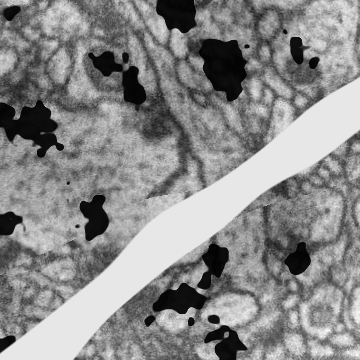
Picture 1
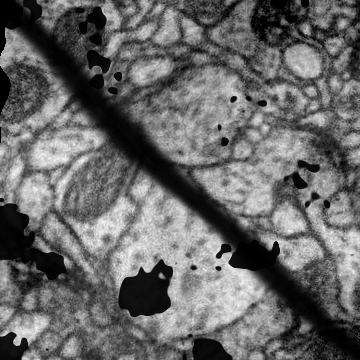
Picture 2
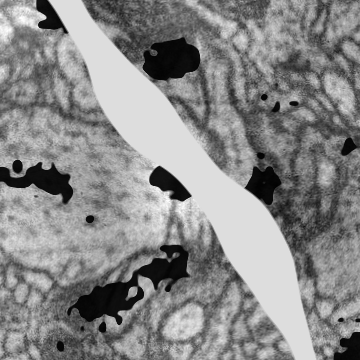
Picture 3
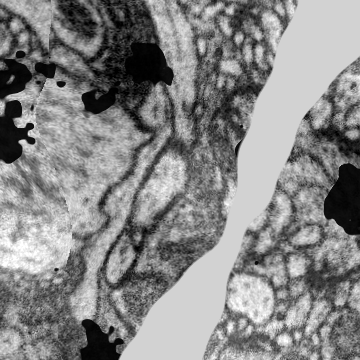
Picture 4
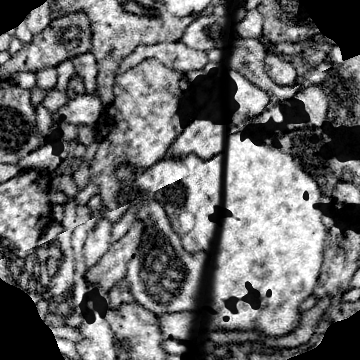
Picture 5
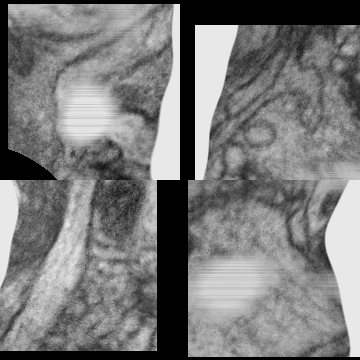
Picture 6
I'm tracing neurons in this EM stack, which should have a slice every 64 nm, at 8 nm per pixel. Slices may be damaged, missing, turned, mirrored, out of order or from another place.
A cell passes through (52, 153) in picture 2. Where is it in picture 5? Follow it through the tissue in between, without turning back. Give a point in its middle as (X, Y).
(112, 267)

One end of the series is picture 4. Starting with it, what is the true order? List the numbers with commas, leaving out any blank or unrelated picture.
4, 6, 3, 1, 5, 2

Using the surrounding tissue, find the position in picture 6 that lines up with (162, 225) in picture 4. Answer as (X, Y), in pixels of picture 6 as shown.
(132, 66)

